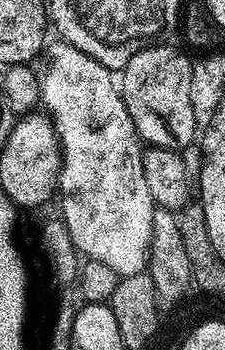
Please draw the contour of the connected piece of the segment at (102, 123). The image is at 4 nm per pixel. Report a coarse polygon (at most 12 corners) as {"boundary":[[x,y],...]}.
{"boundary":[[57,39],[36,72],[82,256],[142,274],[156,206],[114,74]]}

